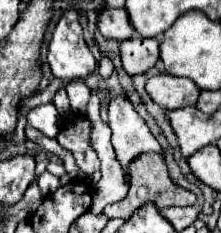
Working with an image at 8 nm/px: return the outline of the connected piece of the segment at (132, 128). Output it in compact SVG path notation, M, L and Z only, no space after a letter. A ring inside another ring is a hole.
M117 96L109 102L109 126L113 130L111 144L117 152L117 160L125 171L126 181L130 182L129 162L143 152L163 152L163 146L149 132L143 118L137 114L127 96Z

